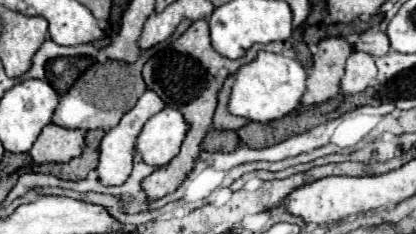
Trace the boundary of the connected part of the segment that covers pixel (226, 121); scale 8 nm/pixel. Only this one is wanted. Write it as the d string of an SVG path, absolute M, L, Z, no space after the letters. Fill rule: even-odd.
M228 77L224 87L220 89L218 95L218 107L216 107L216 115L214 115L214 127L222 129L222 131L238 131L240 127L244 127L248 121L242 117L234 117L228 113L228 99L230 99L230 91L234 85L234 77Z

